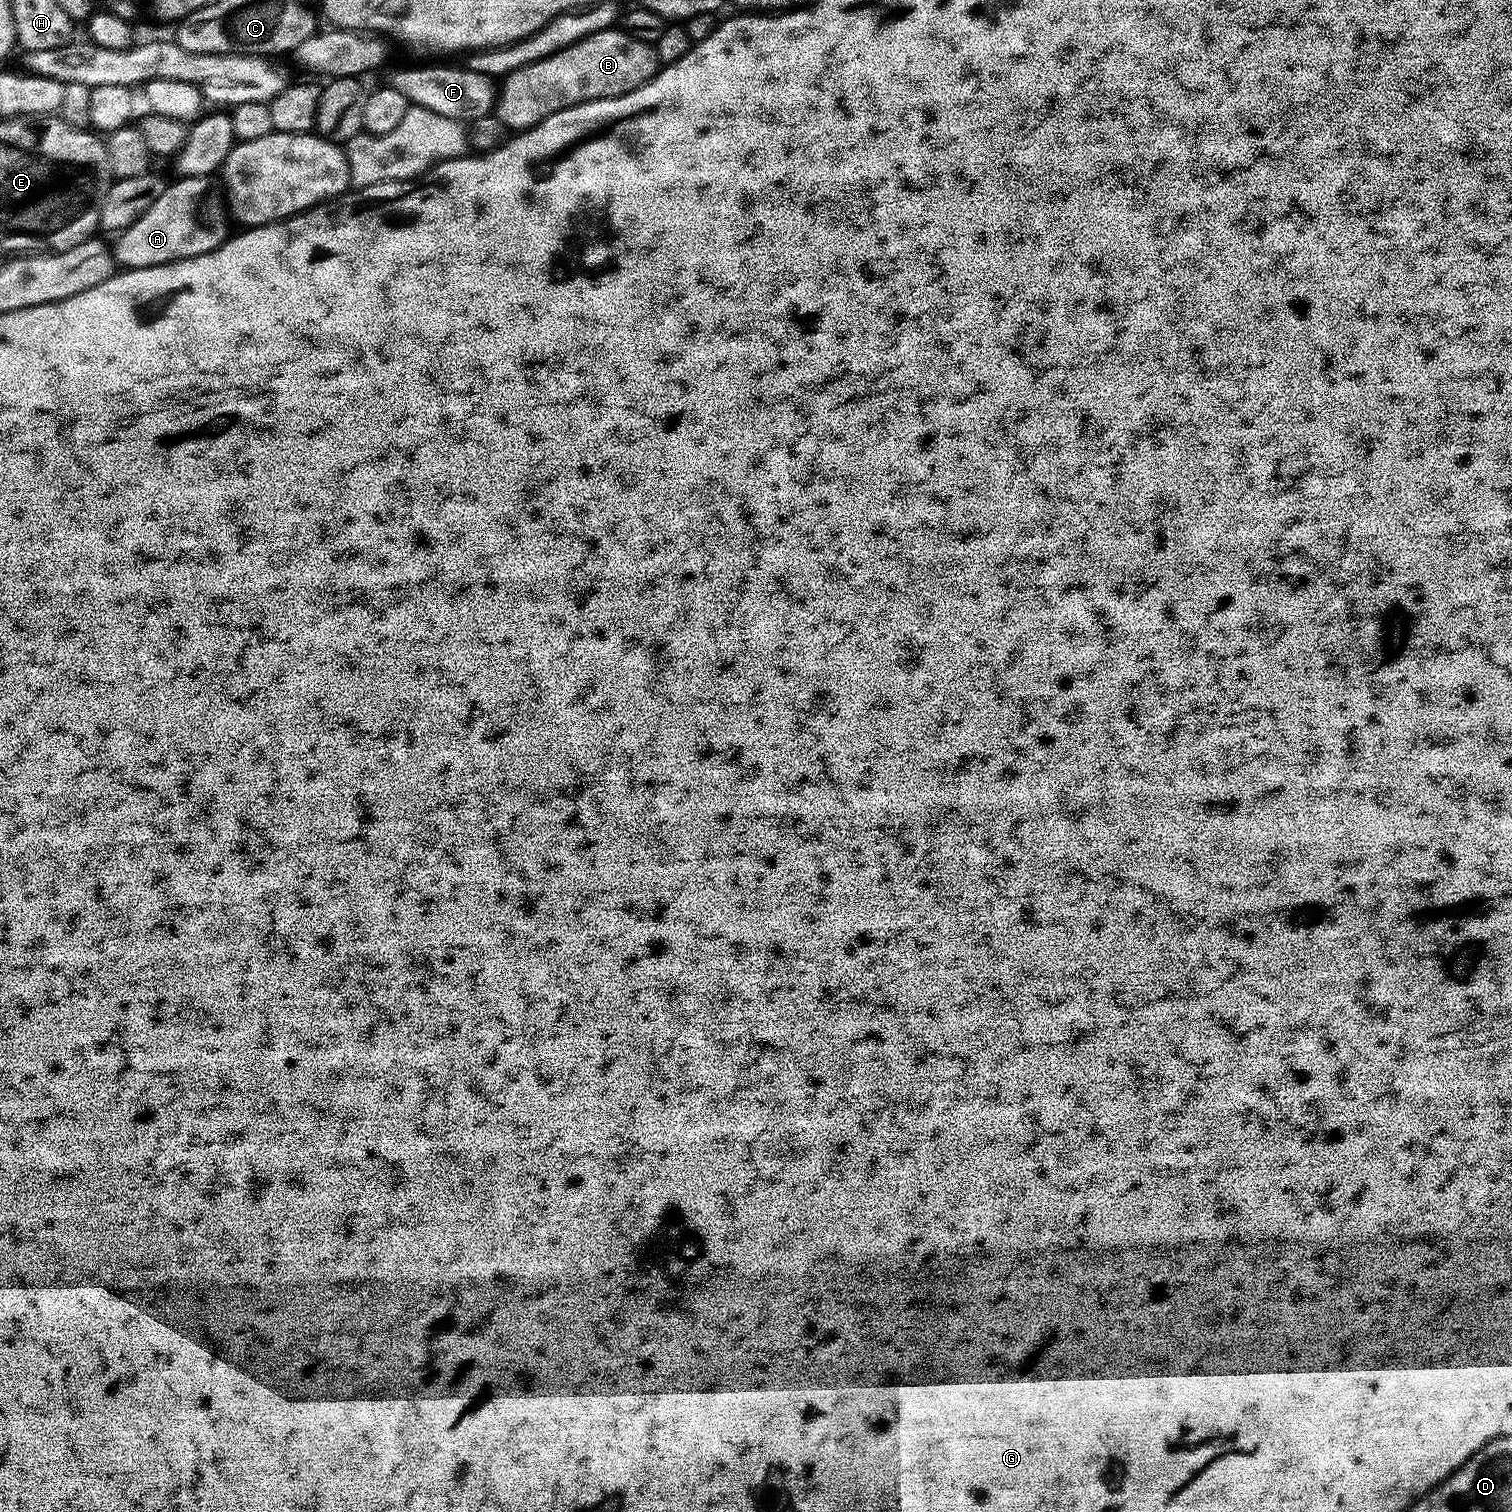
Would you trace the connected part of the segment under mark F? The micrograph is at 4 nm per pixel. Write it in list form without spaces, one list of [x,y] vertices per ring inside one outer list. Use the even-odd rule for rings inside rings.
[[[424,66],[398,71],[390,80],[390,86],[413,107],[425,108],[430,114],[440,117],[471,122],[491,113],[496,100],[496,90],[491,77],[470,71],[466,66]]]

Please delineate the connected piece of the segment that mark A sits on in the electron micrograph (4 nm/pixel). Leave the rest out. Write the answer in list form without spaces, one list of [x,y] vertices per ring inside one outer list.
[[[185,176],[165,187],[162,195],[136,219],[133,224],[115,237],[114,260],[125,269],[153,268],[159,264],[172,264],[198,254],[206,254],[224,243],[230,235],[224,221],[225,209],[216,200],[208,200],[209,177]]]

